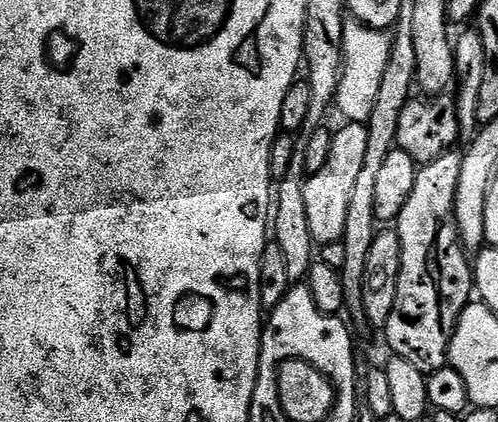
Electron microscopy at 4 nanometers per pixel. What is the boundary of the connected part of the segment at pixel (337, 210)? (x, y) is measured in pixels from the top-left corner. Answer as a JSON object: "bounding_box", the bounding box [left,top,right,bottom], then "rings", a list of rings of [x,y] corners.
{"bounding_box":[304,122,368,243],"rings":[[[346,122],[336,130],[332,140],[332,152],[328,152],[328,164],[320,172],[309,175],[304,182],[304,209],[308,212],[308,229],[315,243],[340,242],[344,236],[344,224],[348,221],[348,203],[352,201],[352,187],[360,177],[364,155],[368,152],[368,132],[361,122]]]}

